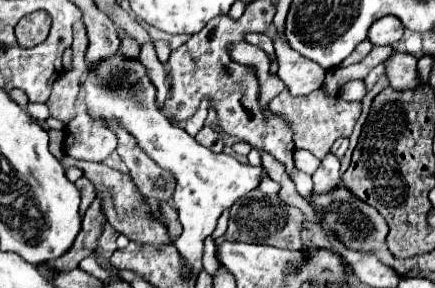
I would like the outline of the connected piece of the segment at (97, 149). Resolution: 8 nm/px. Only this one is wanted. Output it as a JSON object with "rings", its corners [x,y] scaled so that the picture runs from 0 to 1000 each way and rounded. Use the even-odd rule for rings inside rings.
{"rings":[[[182,392],[149,448],[149,531],[186,559],[241,559],[269,517],[269,476],[200,392]]]}

